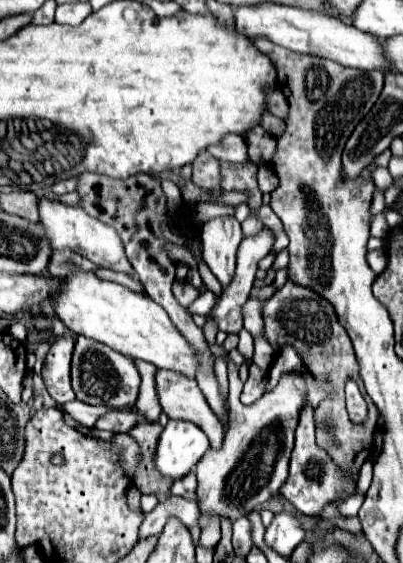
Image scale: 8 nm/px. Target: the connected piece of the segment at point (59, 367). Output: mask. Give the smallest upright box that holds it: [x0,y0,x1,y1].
[43,335,75,405]

